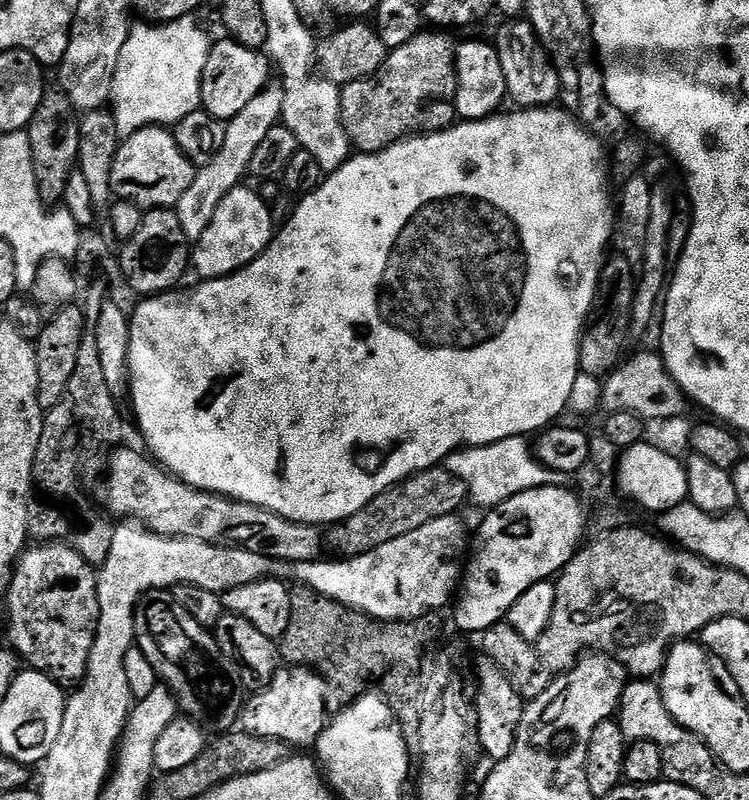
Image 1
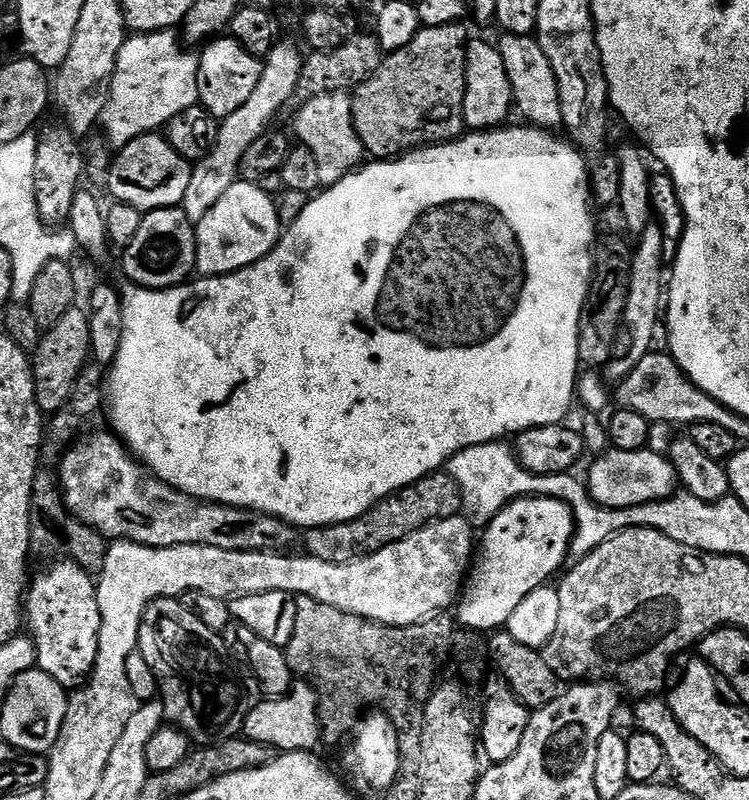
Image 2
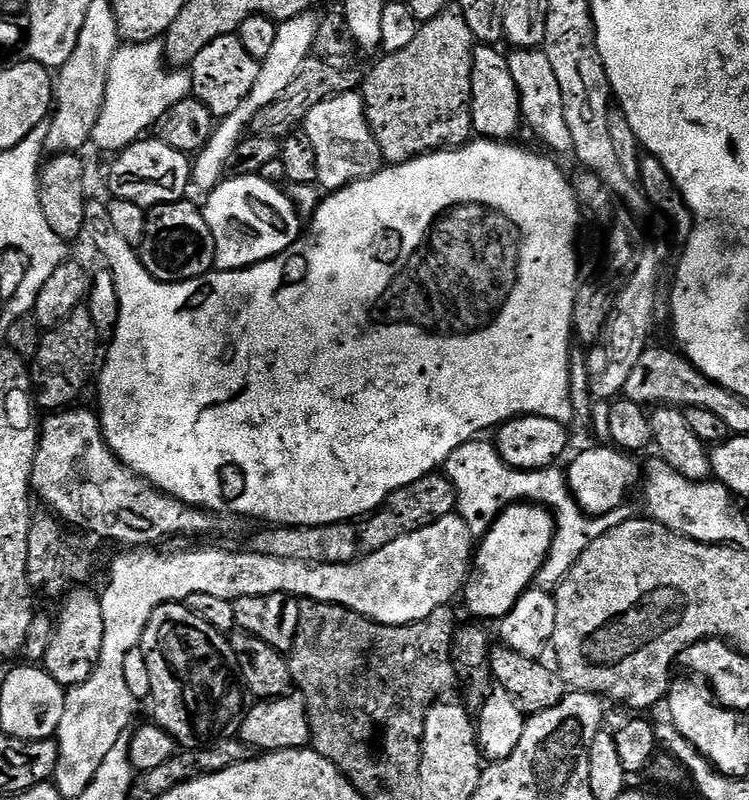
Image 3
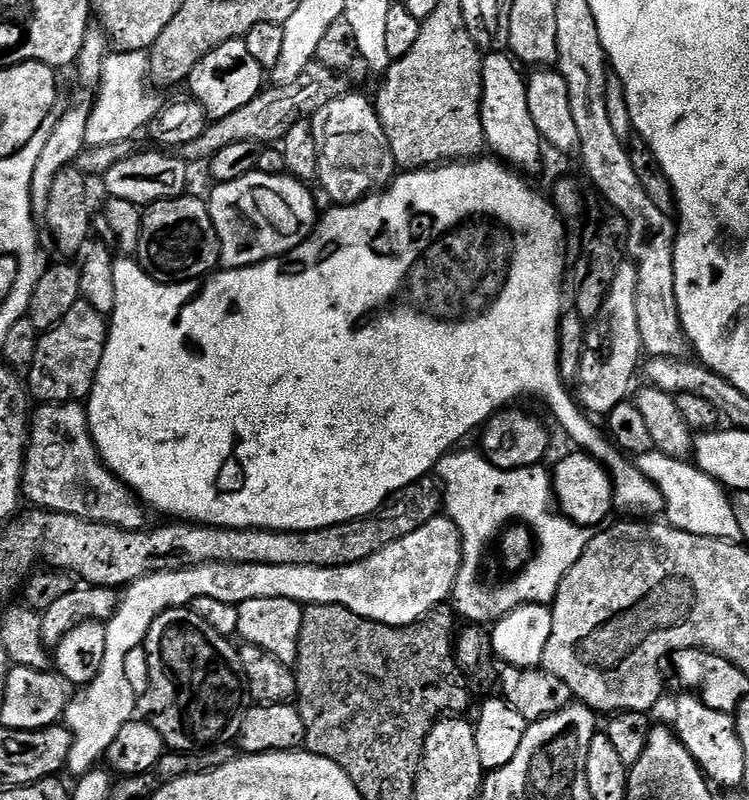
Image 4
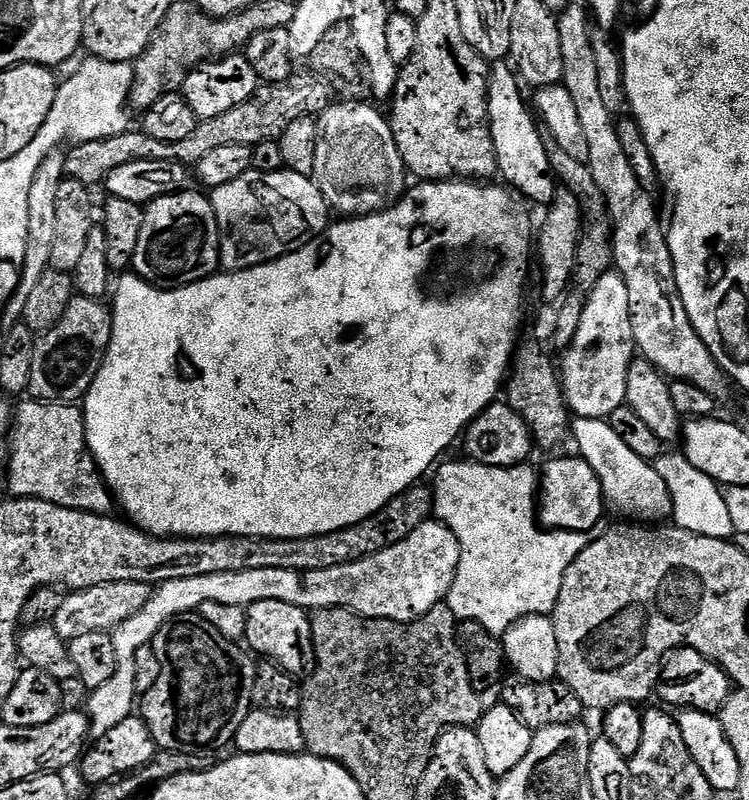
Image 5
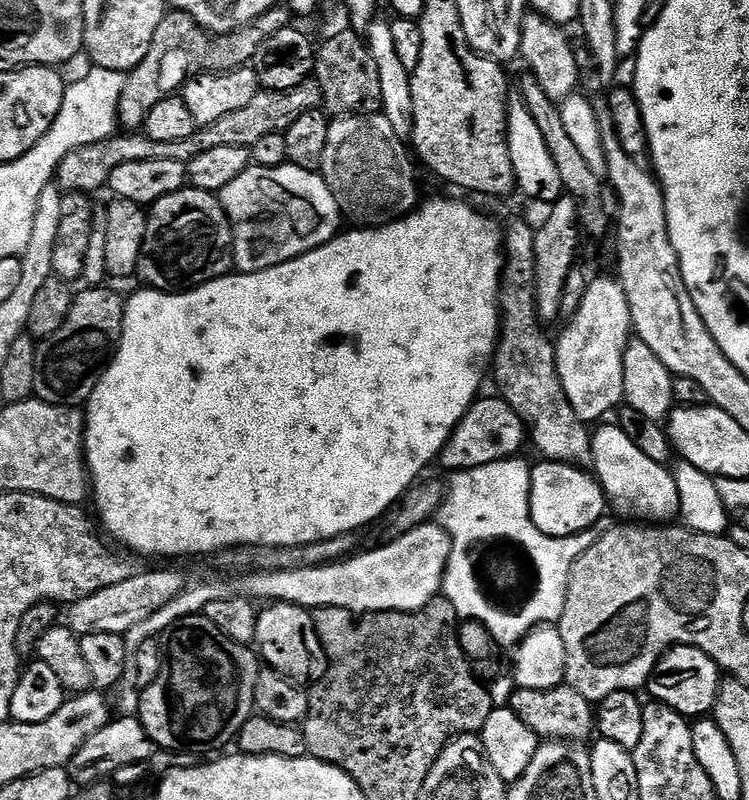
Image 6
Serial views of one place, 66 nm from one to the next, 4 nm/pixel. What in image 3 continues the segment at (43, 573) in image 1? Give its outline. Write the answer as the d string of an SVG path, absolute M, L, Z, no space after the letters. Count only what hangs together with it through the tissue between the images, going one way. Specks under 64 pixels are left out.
M88 590L77 591L63 601L65 604L60 608L60 620L58 616L52 629L49 650L42 661L43 667L50 675L59 684L65 686L75 686L86 682L98 666L98 658L102 654L104 619L100 596L96 594L91 596L90 593L84 591Z

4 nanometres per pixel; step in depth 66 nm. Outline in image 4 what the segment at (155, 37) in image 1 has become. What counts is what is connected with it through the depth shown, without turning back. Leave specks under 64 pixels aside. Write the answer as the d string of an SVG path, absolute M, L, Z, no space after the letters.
M113 51L104 59L104 69L94 96L88 123L89 141L96 144L123 144L131 141L135 132L143 133L162 107L162 100L155 94L148 79L148 52Z

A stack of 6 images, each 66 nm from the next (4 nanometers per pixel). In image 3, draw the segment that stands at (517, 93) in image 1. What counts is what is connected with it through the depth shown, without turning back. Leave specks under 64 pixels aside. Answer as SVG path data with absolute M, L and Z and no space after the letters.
M540 48L515 49L507 53L510 74L514 74L514 84L520 91L520 110L523 123L552 152L572 152L574 138L570 136L570 126L566 126L566 106L562 98L562 86L550 66L550 58Z

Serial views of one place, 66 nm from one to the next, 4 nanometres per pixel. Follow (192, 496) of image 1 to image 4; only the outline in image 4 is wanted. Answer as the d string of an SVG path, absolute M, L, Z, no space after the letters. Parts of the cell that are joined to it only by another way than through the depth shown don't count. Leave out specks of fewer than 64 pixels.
M83 403L45 404L31 413L30 431L28 433L28 451L24 453L24 479L22 481L22 496L29 505L40 510L61 512L89 520L92 524L109 524L127 532L138 532L145 527L145 505L140 503L139 496L128 485L123 484L117 476L104 464L92 431L88 425L88 413Z

